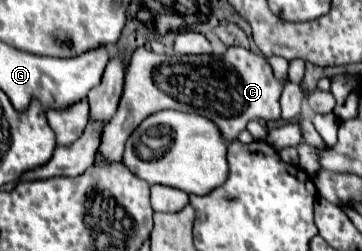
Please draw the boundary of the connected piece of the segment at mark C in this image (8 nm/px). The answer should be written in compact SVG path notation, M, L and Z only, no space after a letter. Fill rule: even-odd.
M136 48L130 56L124 76L124 92L118 112L104 126L104 138L100 152L110 160L122 160L124 144L128 136L146 120L152 112L174 108L184 112L204 114L220 128L222 136L232 142L250 120L276 120L280 118L280 92L282 84L274 78L272 68L262 54L254 54L244 48L228 48L224 58L206 56L166 56L154 54L146 48Z

